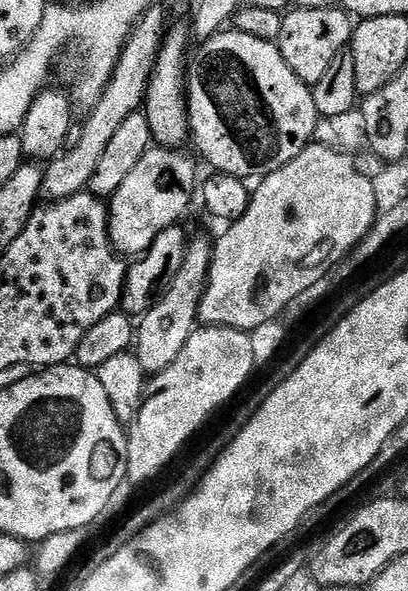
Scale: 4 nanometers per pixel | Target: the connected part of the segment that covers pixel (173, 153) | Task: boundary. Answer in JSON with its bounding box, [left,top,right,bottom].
[108,145,199,256]

